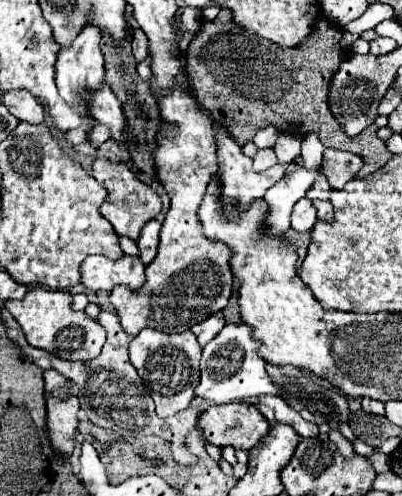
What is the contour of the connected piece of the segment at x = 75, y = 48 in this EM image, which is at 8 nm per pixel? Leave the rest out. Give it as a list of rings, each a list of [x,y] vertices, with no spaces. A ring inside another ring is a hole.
[[[87,25],[79,37],[73,41],[73,45],[69,49],[61,49],[57,55],[57,89],[59,95],[67,101],[67,103],[75,103],[75,97],[81,99],[81,103],[85,105],[83,97],[81,97],[81,89],[83,87],[97,87],[105,81],[105,67],[103,67],[103,53],[101,53],[101,33],[97,27]]]

